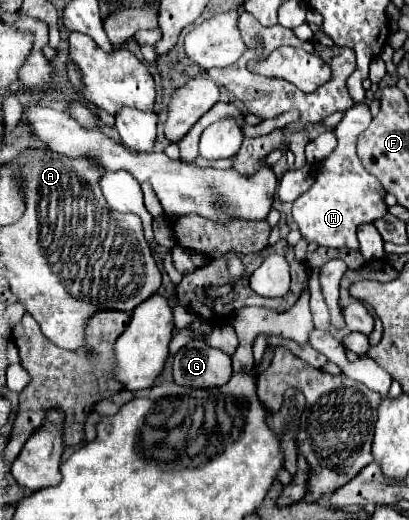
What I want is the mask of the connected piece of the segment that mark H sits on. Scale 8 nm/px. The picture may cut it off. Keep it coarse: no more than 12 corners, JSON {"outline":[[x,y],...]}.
{"outline":[[354,103],[338,147],[294,201],[308,241],[360,249],[358,225],[386,215],[384,187],[356,153],[372,117]]}

